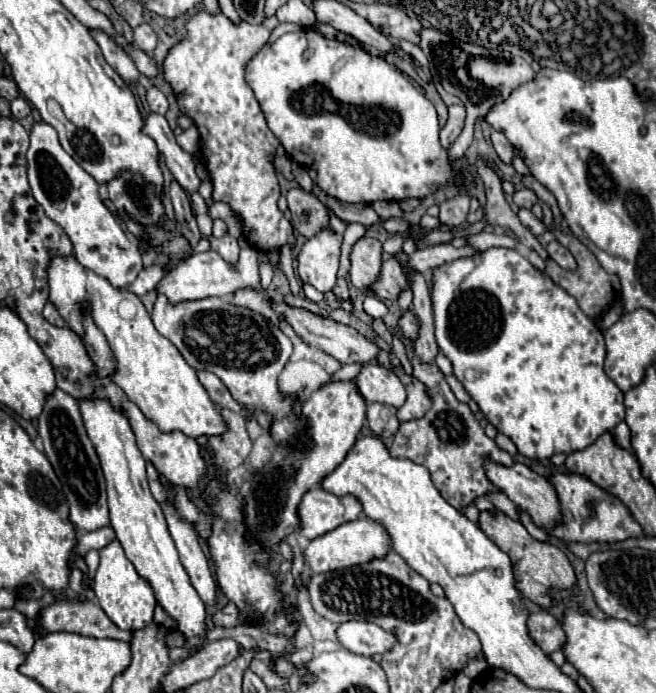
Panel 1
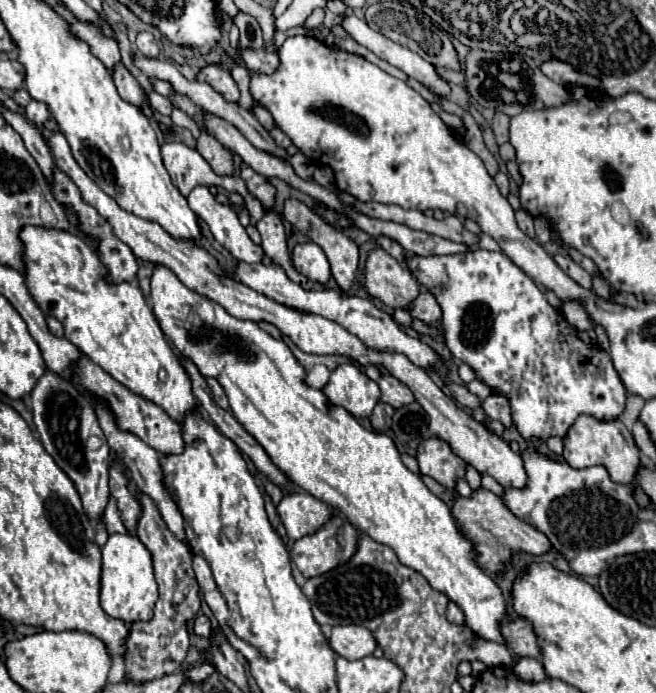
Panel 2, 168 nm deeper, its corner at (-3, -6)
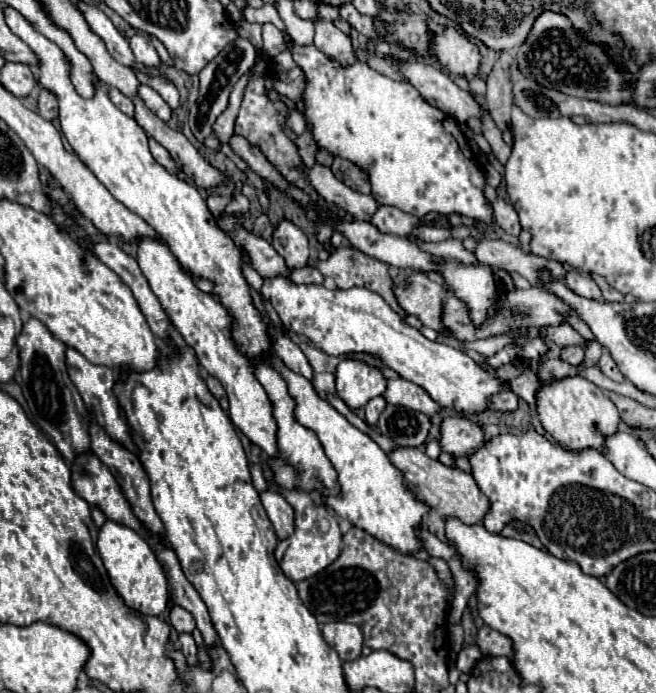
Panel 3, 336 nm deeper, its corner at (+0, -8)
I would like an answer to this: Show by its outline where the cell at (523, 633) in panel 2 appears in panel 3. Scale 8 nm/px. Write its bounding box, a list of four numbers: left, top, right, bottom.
[477,626,515,658]

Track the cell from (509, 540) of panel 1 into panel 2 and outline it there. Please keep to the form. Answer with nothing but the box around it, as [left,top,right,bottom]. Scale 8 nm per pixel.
[450,488,550,572]

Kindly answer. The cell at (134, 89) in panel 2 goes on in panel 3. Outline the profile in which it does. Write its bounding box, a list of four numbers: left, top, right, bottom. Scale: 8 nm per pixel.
[109,88,133,116]

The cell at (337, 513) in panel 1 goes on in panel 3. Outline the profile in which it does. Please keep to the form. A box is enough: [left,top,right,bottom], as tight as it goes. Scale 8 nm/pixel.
[261,490,295,540]

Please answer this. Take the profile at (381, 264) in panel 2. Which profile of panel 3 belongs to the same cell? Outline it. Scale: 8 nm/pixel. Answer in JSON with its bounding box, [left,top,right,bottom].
[393,272,447,332]

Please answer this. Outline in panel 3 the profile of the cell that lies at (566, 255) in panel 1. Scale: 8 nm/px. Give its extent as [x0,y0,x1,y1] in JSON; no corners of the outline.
[565,270,601,300]

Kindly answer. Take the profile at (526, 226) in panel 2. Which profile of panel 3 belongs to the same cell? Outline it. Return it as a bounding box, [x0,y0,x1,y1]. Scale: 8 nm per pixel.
[493,198,521,236]

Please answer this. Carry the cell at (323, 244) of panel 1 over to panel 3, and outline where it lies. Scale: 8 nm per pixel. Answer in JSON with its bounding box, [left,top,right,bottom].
[273,220,309,268]

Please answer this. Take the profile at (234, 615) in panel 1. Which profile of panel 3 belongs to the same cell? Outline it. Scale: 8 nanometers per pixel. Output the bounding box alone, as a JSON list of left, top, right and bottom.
[169,606,197,634]

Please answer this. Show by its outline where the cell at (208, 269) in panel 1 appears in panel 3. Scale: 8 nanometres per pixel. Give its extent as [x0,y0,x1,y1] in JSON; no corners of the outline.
[261,276,503,414]

